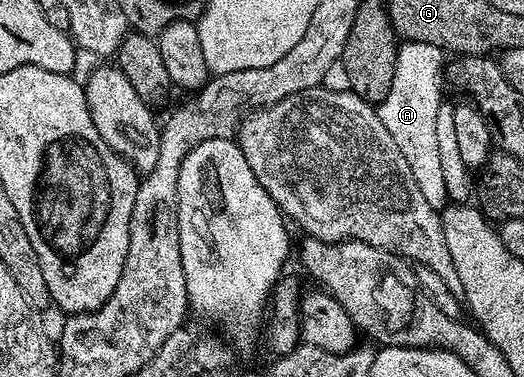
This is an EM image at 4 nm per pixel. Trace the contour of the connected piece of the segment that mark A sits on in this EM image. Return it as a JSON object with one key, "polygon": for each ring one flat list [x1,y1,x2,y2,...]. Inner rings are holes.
{"polygon":[[402,40,398,44,394,78,391,79,390,90,387,91,387,98,381,101,377,107,383,127,390,132,391,139,398,144,399,151,403,154,403,159,407,160,407,165,411,168,411,173,419,185,419,191,423,193,423,199,438,211,443,209,448,202,443,163,440,162,439,143,436,142,436,120,438,111,443,107,441,73,443,77,446,64,444,57,446,57,445,51,435,44]]}

